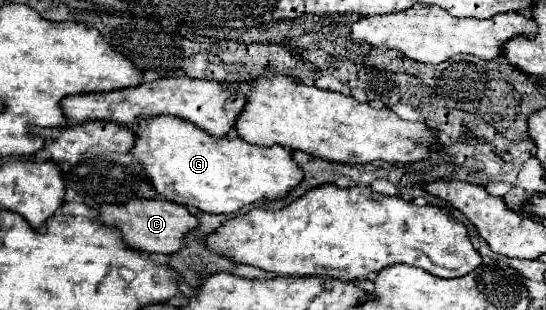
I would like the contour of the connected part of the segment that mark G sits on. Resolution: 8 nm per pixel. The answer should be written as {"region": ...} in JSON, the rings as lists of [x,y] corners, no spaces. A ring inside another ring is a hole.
{"region":[[[156,115],[144,119],[144,123],[138,123],[134,127],[134,135],[136,135],[136,143],[132,147],[132,157],[144,165],[144,171],[152,181],[154,191],[168,201],[174,201],[178,205],[202,213],[232,215],[258,199],[284,197],[304,177],[300,167],[292,161],[292,153],[282,145],[260,147],[260,145],[250,145],[240,137],[230,137],[230,139],[212,137],[194,123],[172,115]]]}

